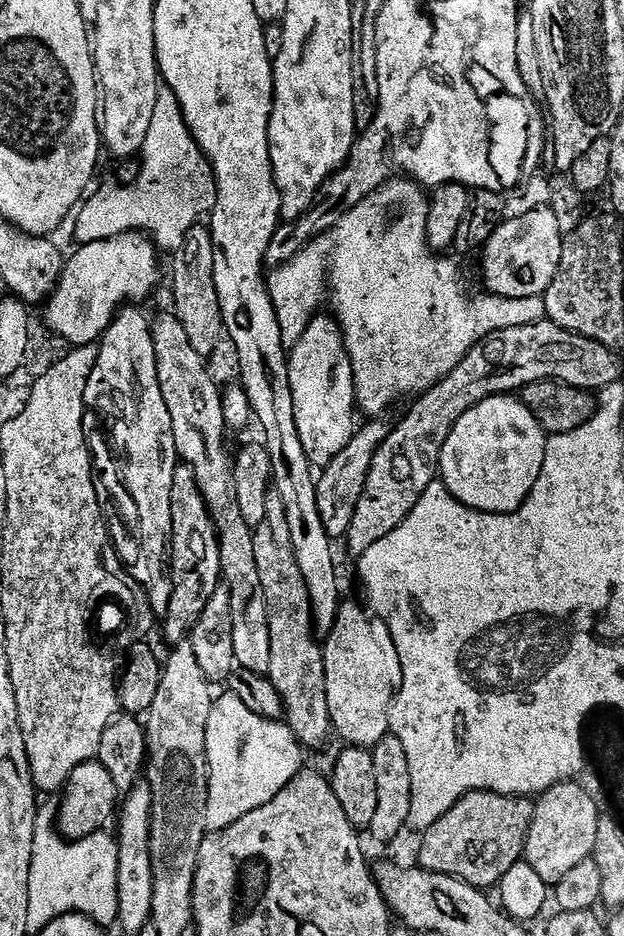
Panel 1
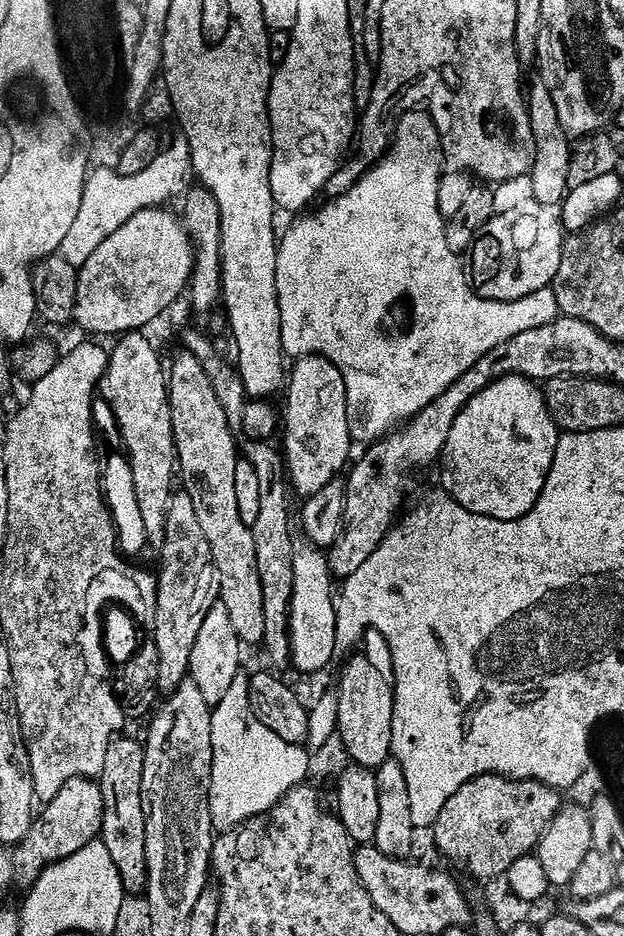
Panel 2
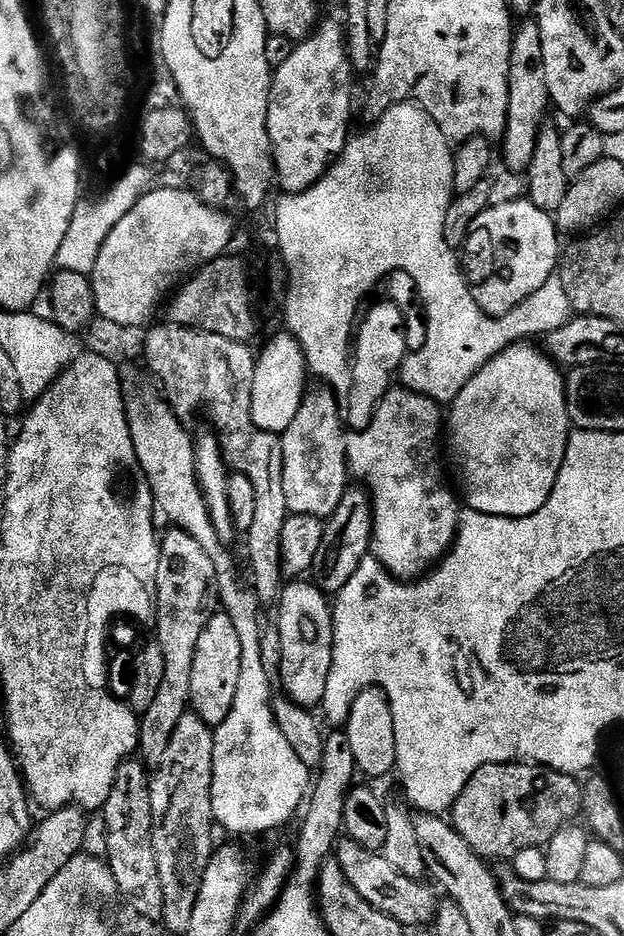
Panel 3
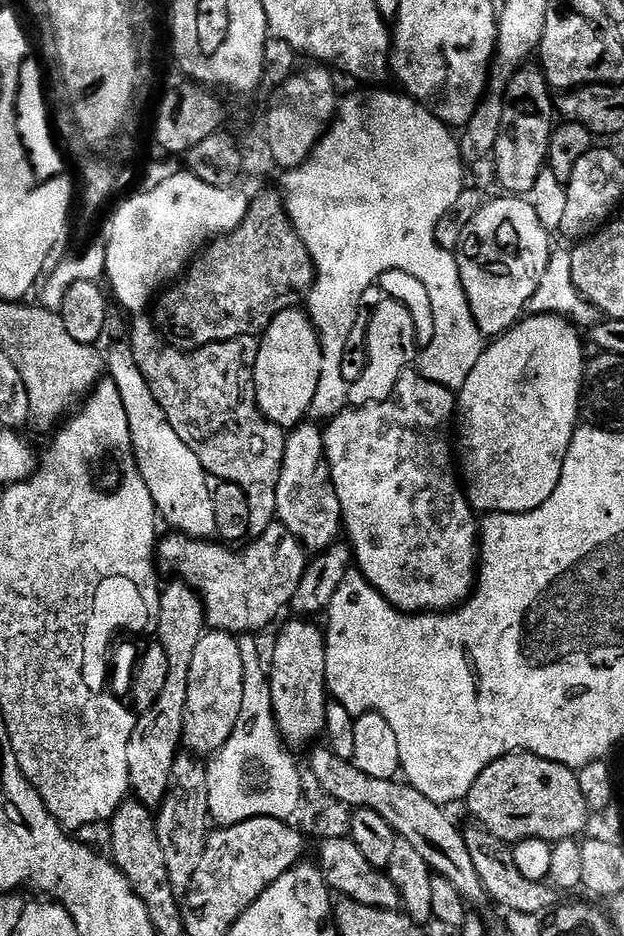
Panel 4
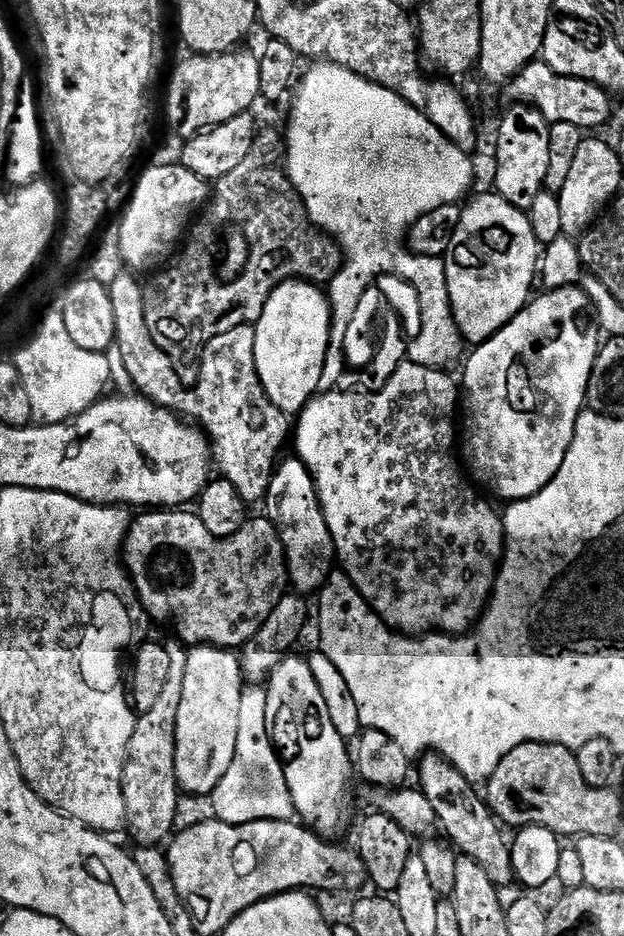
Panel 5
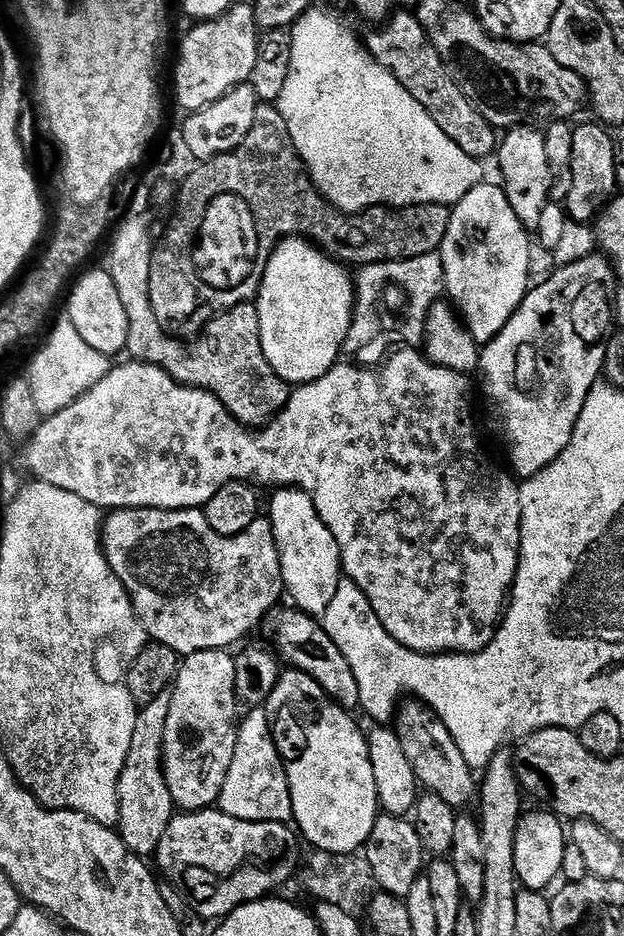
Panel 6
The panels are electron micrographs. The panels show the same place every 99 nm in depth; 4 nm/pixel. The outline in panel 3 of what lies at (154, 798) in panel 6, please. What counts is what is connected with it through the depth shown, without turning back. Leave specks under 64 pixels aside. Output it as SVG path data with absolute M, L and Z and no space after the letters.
M173 527L172 532L163 533L160 540L158 558L158 578L156 579L156 628L155 643L162 646L162 658L166 658L166 674L154 702L139 717L140 746L138 756L145 765L158 766L166 746L170 746L170 737L174 726L190 708L190 670L194 668L194 650L202 630L210 618L218 612L218 593L216 590L216 571L210 554L190 538L188 532Z

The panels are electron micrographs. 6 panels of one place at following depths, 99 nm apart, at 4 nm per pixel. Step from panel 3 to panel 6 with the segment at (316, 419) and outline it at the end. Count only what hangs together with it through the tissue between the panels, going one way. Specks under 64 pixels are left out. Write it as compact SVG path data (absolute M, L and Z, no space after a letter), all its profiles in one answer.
M282 488L271 495L272 505L269 508L267 505L266 512L272 521L287 595L292 595L296 603L293 605L299 611L313 618L323 618L326 610L330 610L330 602L342 579L338 542L334 542L334 534L326 522L322 522L310 492L303 492L300 488Z

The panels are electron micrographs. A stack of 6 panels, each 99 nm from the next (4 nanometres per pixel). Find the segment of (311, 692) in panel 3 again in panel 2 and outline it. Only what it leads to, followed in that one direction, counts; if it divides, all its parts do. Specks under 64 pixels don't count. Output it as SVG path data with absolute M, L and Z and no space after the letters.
M303 538L293 539L294 594L290 606L291 667L300 672L320 672L336 656L336 601L332 596L334 577L327 555Z

